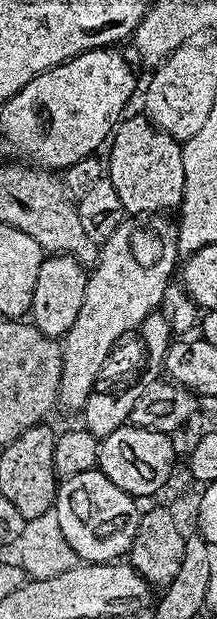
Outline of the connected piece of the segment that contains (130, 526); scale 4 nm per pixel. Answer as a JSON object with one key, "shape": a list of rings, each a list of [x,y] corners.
{"shape":[[[98,469],[84,471],[80,475],[65,478],[60,485],[60,495],[55,496],[52,512],[60,519],[60,531],[64,531],[64,539],[76,551],[76,555],[86,563],[114,561],[121,555],[129,554],[130,544],[138,530],[140,509],[137,509],[135,498],[126,493],[112,479],[105,477]]]}

